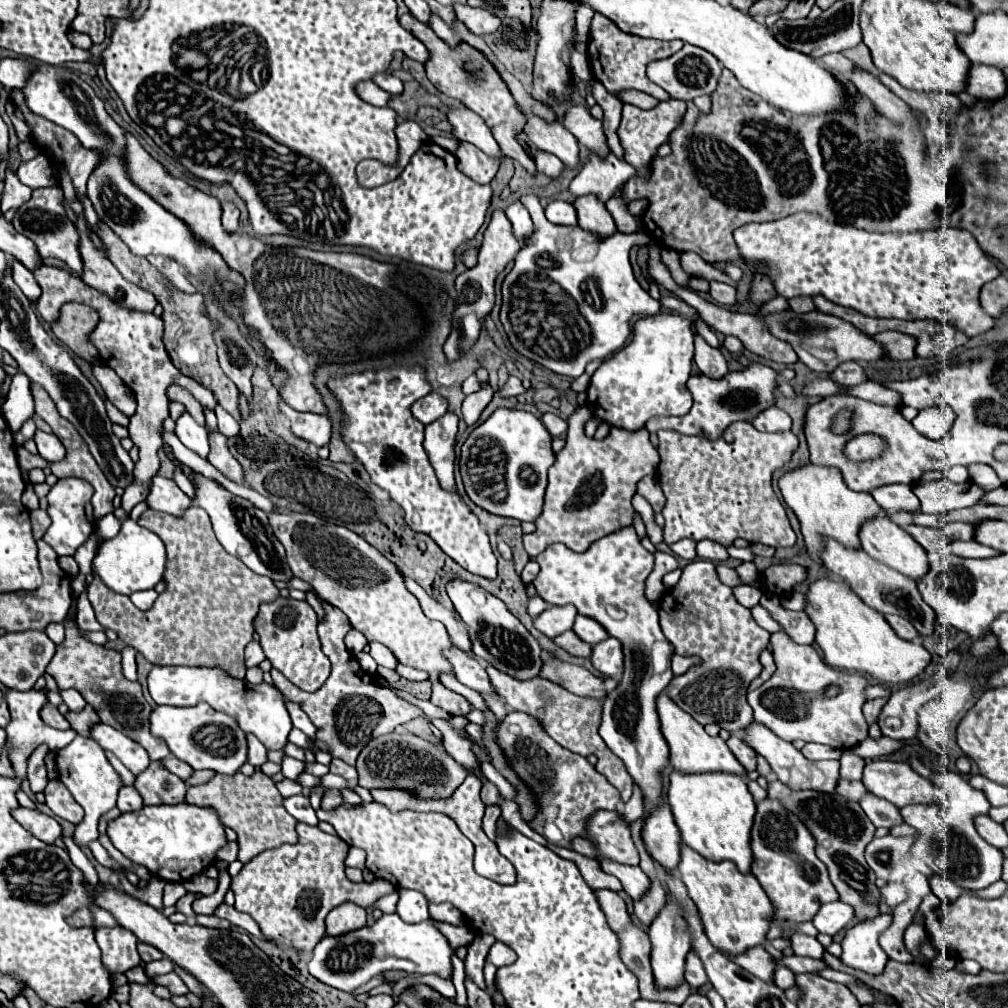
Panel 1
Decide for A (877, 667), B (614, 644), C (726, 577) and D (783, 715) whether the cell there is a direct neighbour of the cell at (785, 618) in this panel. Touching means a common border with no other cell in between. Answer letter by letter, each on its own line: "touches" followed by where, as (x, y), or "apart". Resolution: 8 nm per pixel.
A: touches (812, 622)
B: apart
C: apart
D: touches (794, 641)

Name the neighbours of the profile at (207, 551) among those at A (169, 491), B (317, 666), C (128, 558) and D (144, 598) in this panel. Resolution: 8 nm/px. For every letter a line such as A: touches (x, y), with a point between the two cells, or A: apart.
A: touches (171, 514)
B: touches (264, 603)
C: touches (162, 542)
D: touches (141, 608)

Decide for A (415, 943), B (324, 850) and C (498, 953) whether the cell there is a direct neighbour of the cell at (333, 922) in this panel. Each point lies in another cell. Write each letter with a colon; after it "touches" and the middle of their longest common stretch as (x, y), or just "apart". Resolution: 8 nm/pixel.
A: touches (345, 931)
B: touches (340, 904)
C: apart

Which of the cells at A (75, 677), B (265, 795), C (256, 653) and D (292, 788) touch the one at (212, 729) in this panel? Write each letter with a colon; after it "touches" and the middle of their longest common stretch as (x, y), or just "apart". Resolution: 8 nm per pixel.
A: touches (155, 736)
B: touches (226, 773)
C: apart
D: apart

